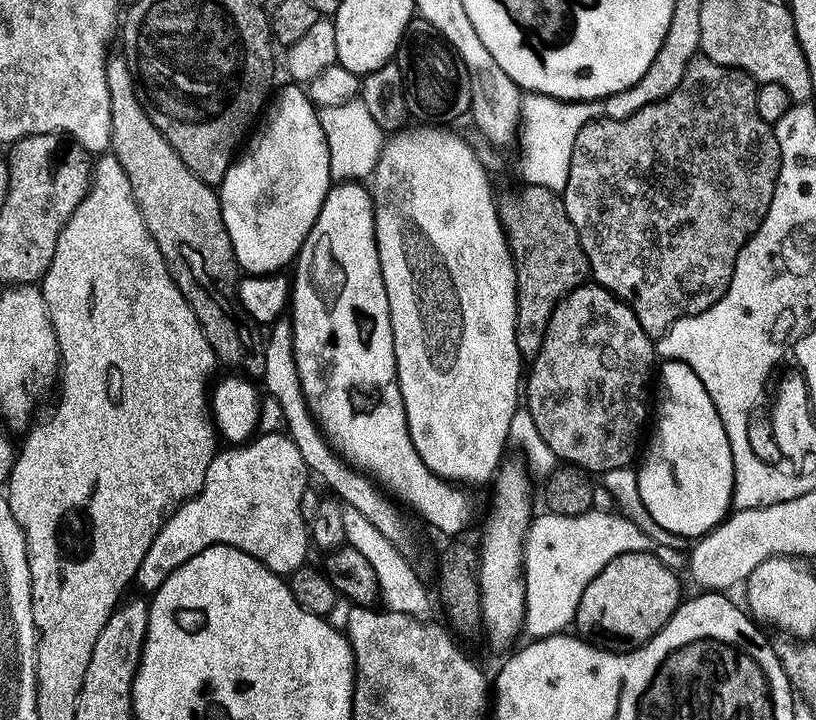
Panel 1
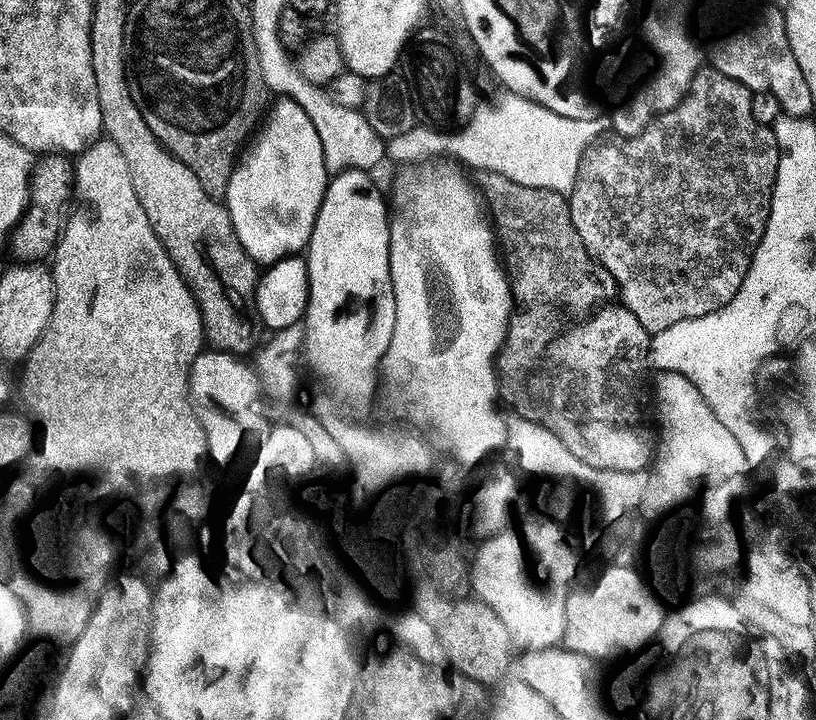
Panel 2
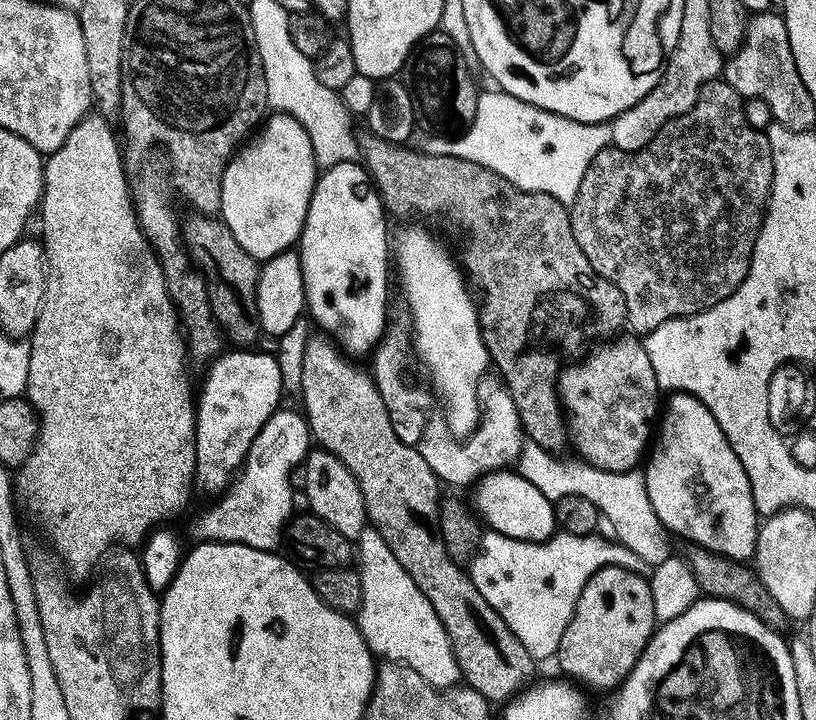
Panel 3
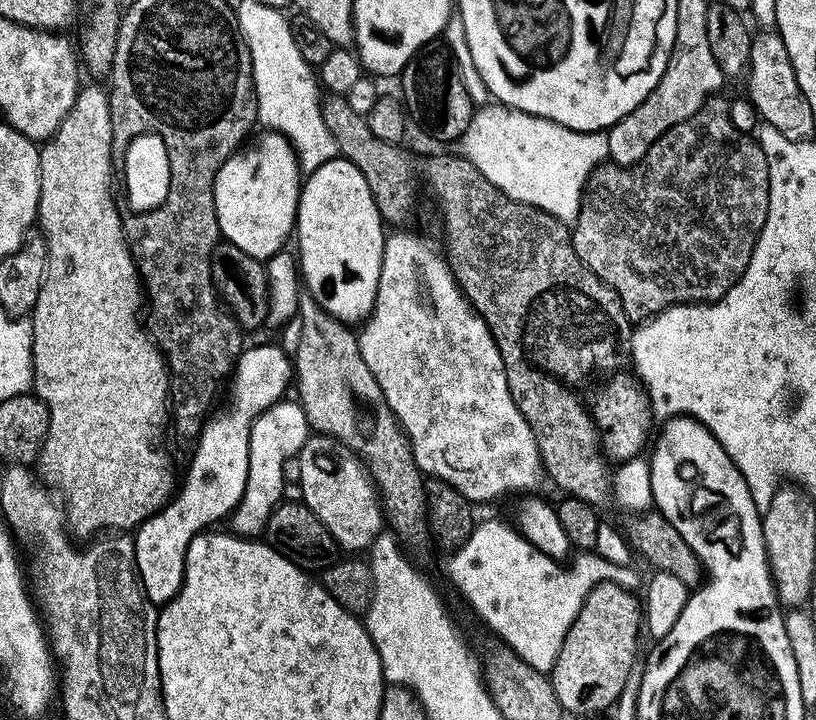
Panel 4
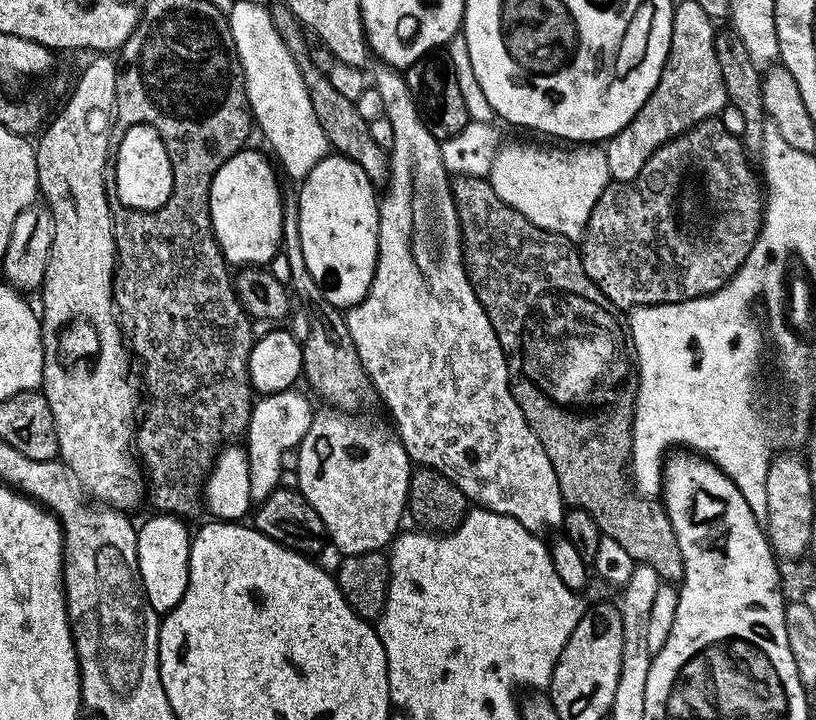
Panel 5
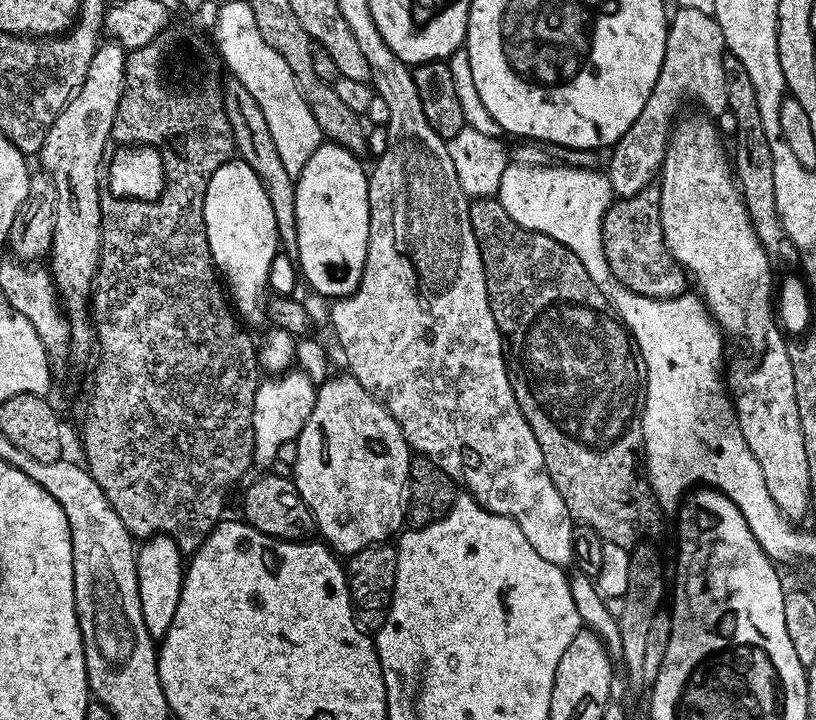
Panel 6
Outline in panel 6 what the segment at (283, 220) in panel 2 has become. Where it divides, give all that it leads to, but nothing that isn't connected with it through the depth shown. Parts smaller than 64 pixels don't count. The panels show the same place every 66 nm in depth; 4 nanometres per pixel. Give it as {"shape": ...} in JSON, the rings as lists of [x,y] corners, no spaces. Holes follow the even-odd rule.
{"shape":[[[239,158],[226,161],[210,178],[210,186],[206,186],[204,195],[204,221],[206,222],[206,238],[210,242],[210,254],[216,263],[217,273],[222,277],[227,291],[230,293],[231,303],[241,321],[249,325],[256,324],[266,316],[266,308],[260,304],[260,295],[268,288],[268,271],[270,262],[278,254],[279,234],[276,233],[274,208],[270,198],[259,180],[258,174]]]}

